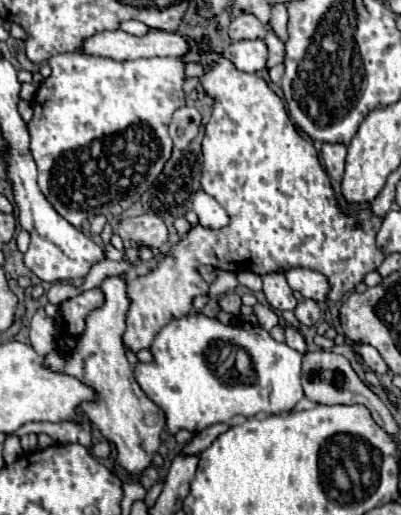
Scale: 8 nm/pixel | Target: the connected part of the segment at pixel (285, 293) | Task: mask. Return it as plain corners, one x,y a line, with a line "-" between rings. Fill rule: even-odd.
264,274
262,282
264,282
264,294
274,310
294,310
296,308
298,302
296,302
292,288
288,286
284,274
270,274
270,278
268,278
268,274

